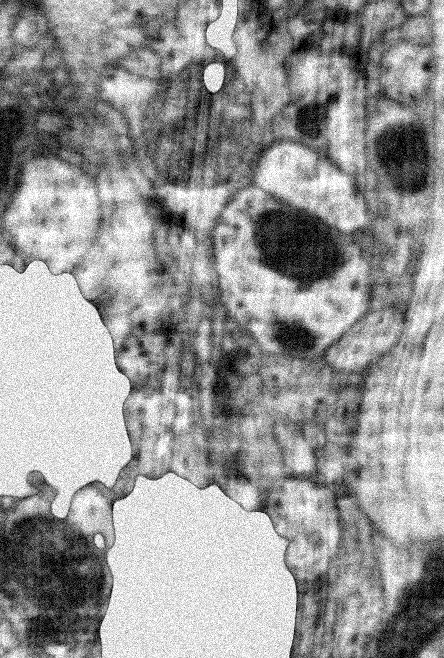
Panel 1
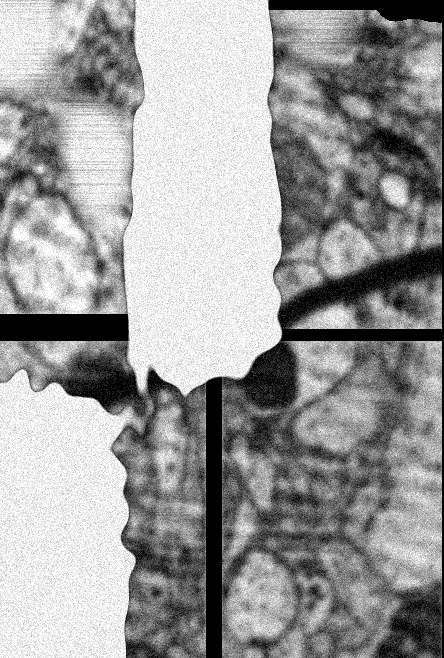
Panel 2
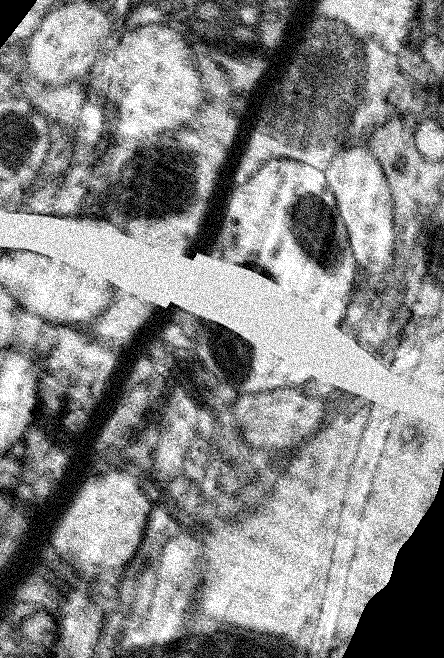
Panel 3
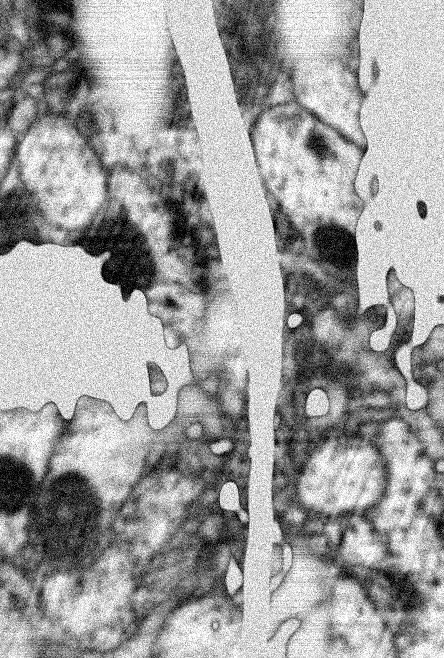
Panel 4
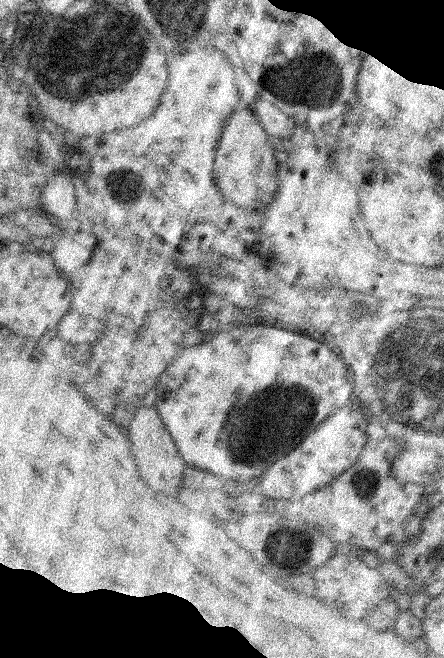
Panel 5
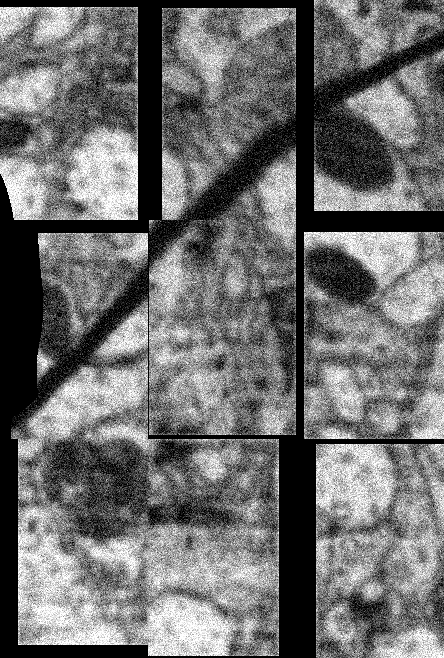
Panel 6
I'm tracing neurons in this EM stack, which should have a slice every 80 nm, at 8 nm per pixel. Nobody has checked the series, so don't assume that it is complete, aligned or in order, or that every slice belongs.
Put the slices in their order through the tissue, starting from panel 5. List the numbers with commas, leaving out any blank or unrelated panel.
5, 1, 6, 3, 2, 4

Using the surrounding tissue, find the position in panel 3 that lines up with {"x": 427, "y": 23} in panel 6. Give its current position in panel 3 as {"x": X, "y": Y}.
{"x": 441, "y": 119}

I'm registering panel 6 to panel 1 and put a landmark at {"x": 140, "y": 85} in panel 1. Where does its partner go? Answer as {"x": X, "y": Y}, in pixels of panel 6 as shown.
{"x": 220, "y": 47}

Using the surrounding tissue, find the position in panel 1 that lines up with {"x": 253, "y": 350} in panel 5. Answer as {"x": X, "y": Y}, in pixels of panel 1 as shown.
{"x": 247, "y": 292}

